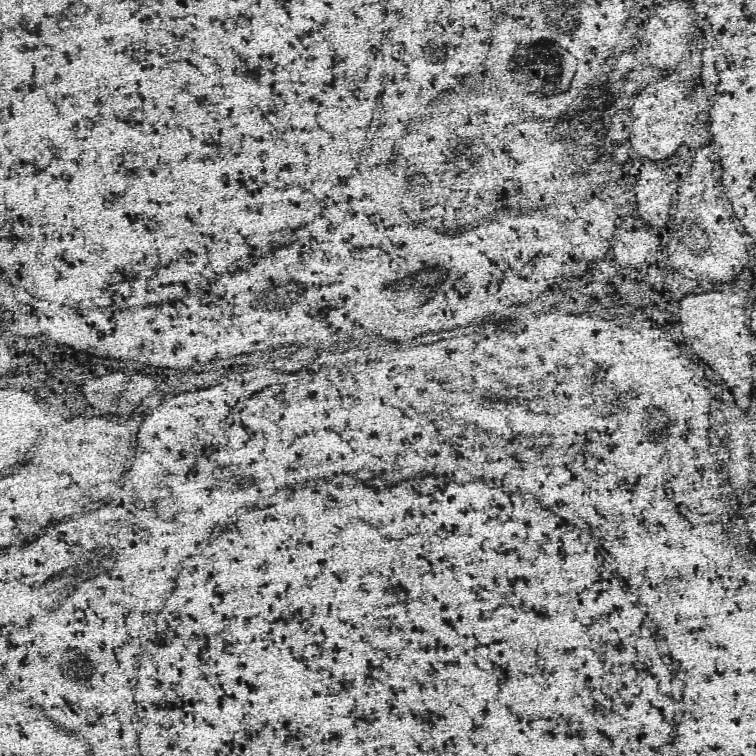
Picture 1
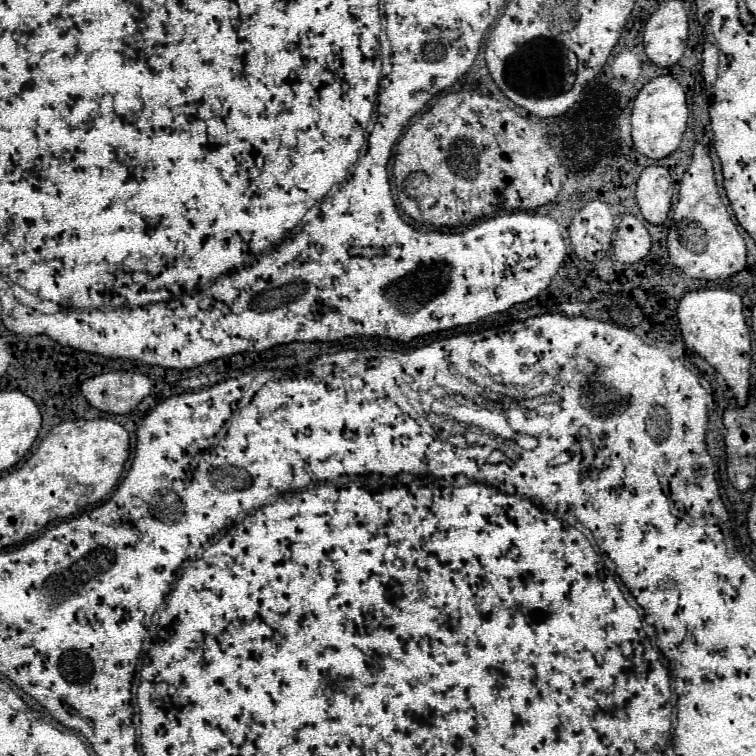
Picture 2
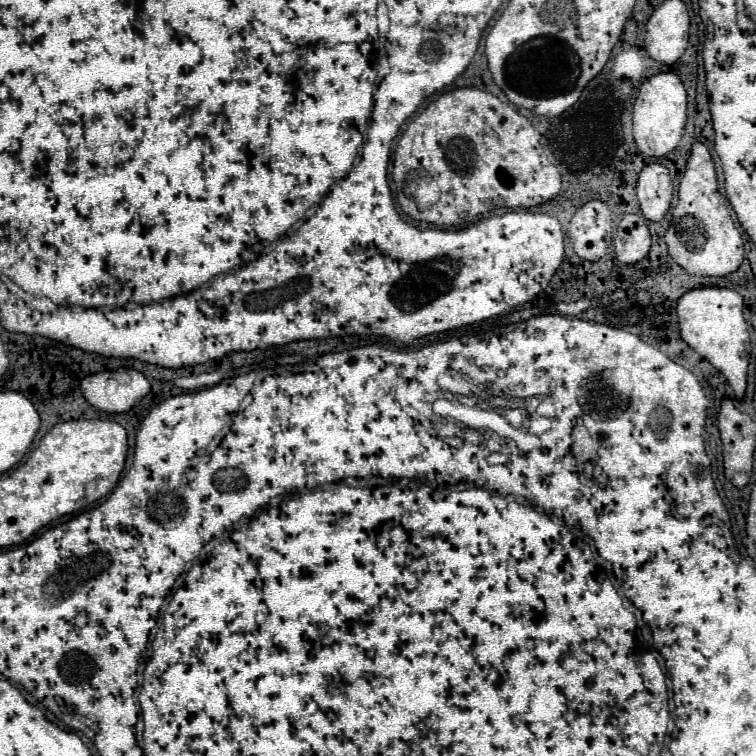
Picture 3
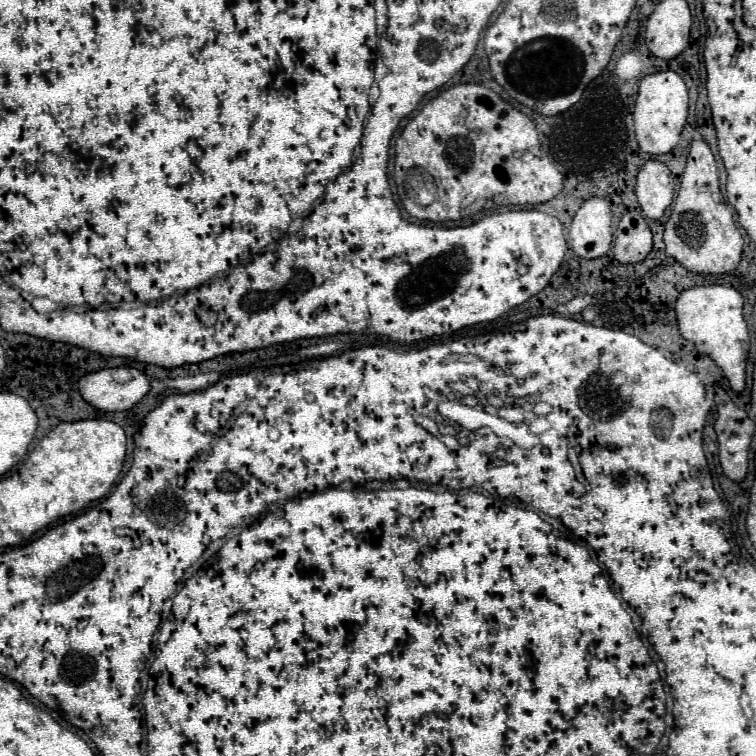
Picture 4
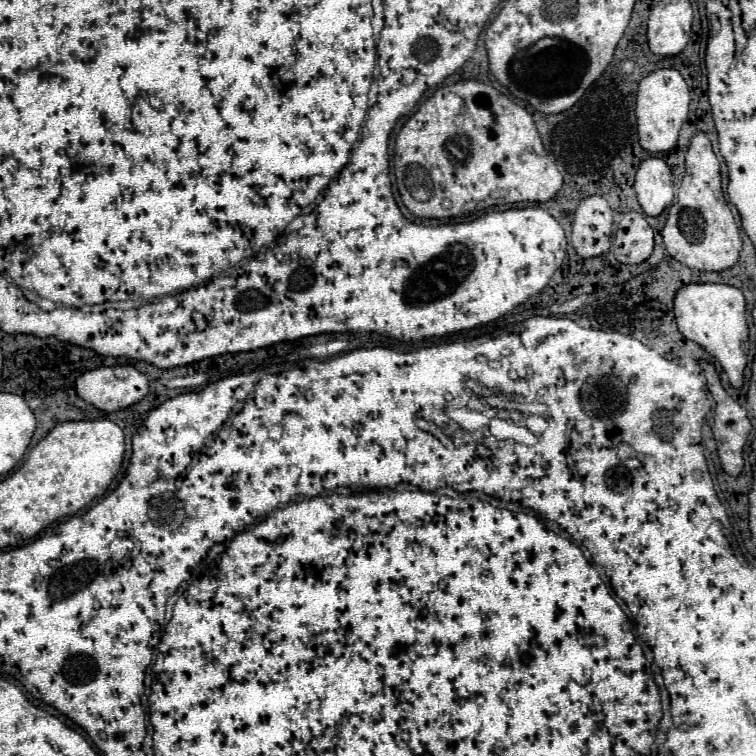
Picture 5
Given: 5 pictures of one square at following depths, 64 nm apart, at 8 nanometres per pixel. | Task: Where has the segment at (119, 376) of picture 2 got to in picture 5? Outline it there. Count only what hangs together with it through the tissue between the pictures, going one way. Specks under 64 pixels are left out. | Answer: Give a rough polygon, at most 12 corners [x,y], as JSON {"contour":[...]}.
{"contour":[[102,366],[76,392],[102,412],[140,402],[148,380],[134,366]]}

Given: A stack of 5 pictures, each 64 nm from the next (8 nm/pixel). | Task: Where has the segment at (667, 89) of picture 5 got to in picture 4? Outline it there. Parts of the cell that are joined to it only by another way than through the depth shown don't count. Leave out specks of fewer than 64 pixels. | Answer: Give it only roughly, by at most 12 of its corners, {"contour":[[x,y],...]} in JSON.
{"contour":[[676,72],[642,78],[634,104],[642,152],[670,152],[688,116]]}

